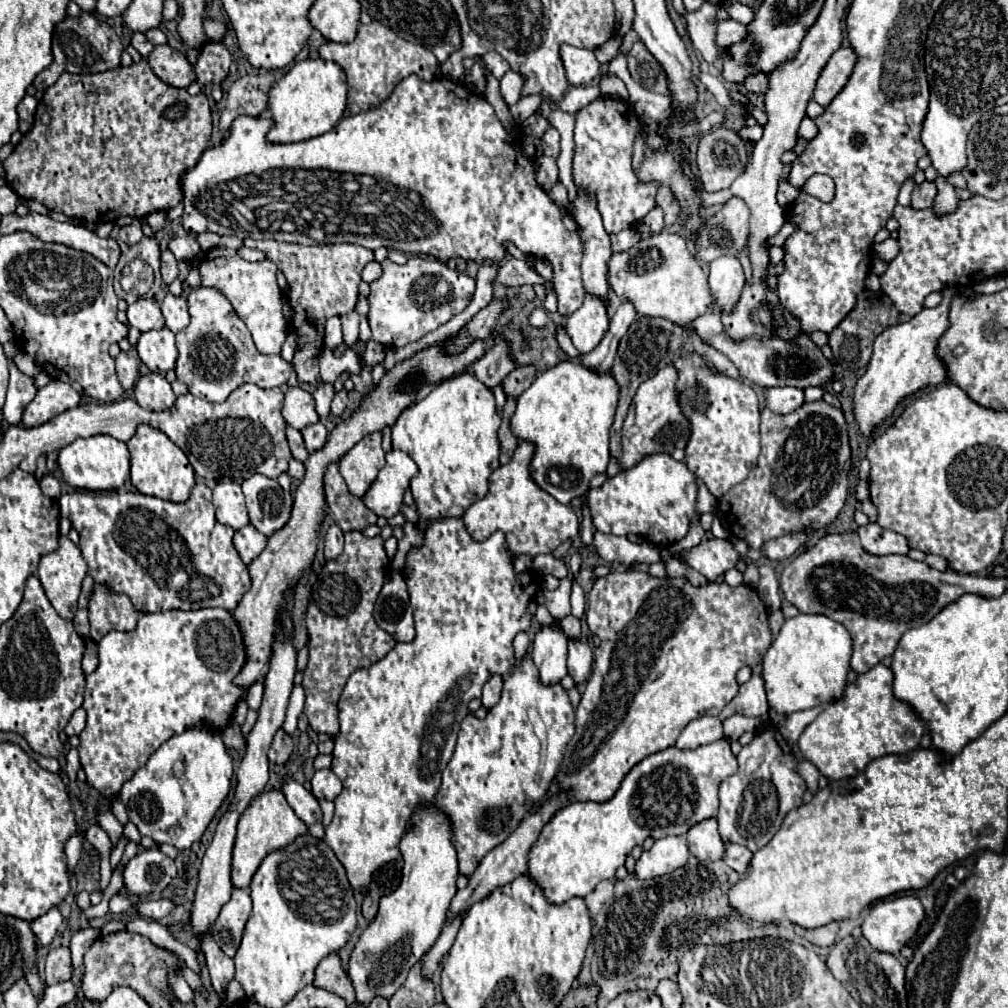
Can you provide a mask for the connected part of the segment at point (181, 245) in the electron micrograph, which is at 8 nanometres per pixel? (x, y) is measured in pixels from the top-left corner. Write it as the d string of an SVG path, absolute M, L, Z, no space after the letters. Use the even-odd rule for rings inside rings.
M173 237L171 241L169 241L169 245L167 245L167 249L177 257L177 259L195 259L197 257L197 253L201 251L201 247L197 245L197 241L195 239L191 239L191 237Z

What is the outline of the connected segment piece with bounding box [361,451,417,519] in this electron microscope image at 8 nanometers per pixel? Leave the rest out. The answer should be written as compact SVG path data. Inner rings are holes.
M403 451L387 453L387 463L379 471L373 485L361 497L363 503L381 517L393 517L399 513L403 503L403 491L409 485L411 477L417 473L415 461Z

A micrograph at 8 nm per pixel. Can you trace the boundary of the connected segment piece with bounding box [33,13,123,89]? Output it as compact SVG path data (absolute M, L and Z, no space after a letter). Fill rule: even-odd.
M83 13L79 19L67 17L61 21L55 31L53 31L53 63L43 69L33 85L37 89L47 89L51 87L61 73L103 73L109 69L119 67L119 57L121 57L123 45L113 29L109 29L105 23L97 21L91 13Z

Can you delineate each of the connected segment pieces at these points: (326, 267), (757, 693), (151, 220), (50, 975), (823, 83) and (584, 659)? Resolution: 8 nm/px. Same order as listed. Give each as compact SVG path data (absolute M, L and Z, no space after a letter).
M247 237L243 241L245 247L265 251L267 259L271 259L287 277L289 291L287 299L293 307L291 327L297 331L297 351L291 361L297 379L309 385L317 383L319 365L317 359L323 349L323 327L325 319L331 315L343 315L355 309L357 303L357 287L361 283L361 269L373 261L373 251L367 247L351 245L351 243L335 243L335 245L317 245L307 247L299 243L275 243L275 241L255 241Z
M753 675L747 683L743 683L739 687L737 697L725 705L719 719L725 721L727 717L731 717L735 713L741 713L747 717L761 717L761 715L767 715L767 711L769 711L769 705L767 705L763 677Z
M155 211L155 213L151 213L147 217L147 223L149 223L149 227L153 231L159 231L159 229L163 229L167 225L167 213L165 211Z
M63 945L50 950L45 964L45 987L71 979L71 954Z
M841 47L837 49L829 63L823 67L819 79L817 79L817 85L815 85L815 93L813 93L813 99L827 107L831 103L831 99L843 89L843 85L847 83L853 67L855 67L855 61L857 61L857 55L851 47Z
M571 639L567 669L569 669L569 675L575 679L575 683L583 683L589 677L591 663L593 663L593 653L591 653L591 647L587 645L587 641Z

